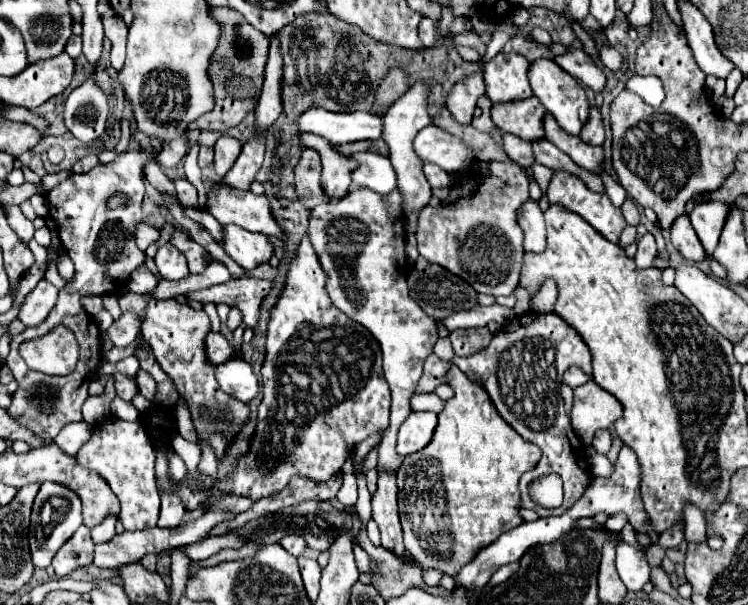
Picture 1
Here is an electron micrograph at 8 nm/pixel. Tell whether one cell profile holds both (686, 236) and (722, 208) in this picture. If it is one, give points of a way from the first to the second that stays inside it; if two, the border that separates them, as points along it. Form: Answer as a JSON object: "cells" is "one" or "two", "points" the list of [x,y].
{"cells":"two","points":[[689,214],[690,221],[692,222],[692,227],[696,230],[697,236],[700,238],[702,247],[704,247],[705,252],[708,255]]}

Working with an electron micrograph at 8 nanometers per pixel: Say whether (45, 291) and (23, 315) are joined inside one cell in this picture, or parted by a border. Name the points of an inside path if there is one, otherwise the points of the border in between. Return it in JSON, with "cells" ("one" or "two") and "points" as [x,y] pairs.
{"cells":"one","points":[[34,299]]}

